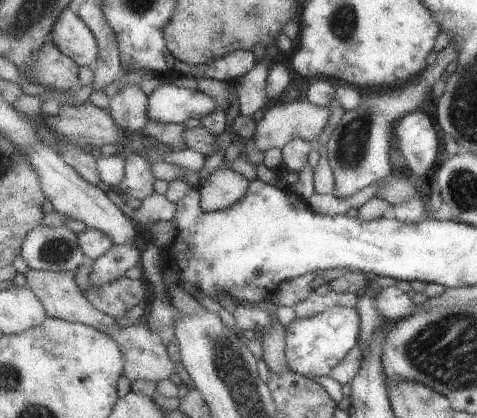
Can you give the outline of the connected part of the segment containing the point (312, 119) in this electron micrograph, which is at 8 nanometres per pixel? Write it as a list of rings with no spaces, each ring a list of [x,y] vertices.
[[[300,99],[294,102],[285,102],[285,105],[270,105],[259,122],[256,129],[255,144],[258,150],[268,152],[272,148],[280,148],[281,150],[287,144],[298,137],[304,137],[309,141],[318,139],[318,136],[324,132],[324,126],[328,126],[332,118],[332,110],[327,106],[315,105],[310,101],[302,101]]]

